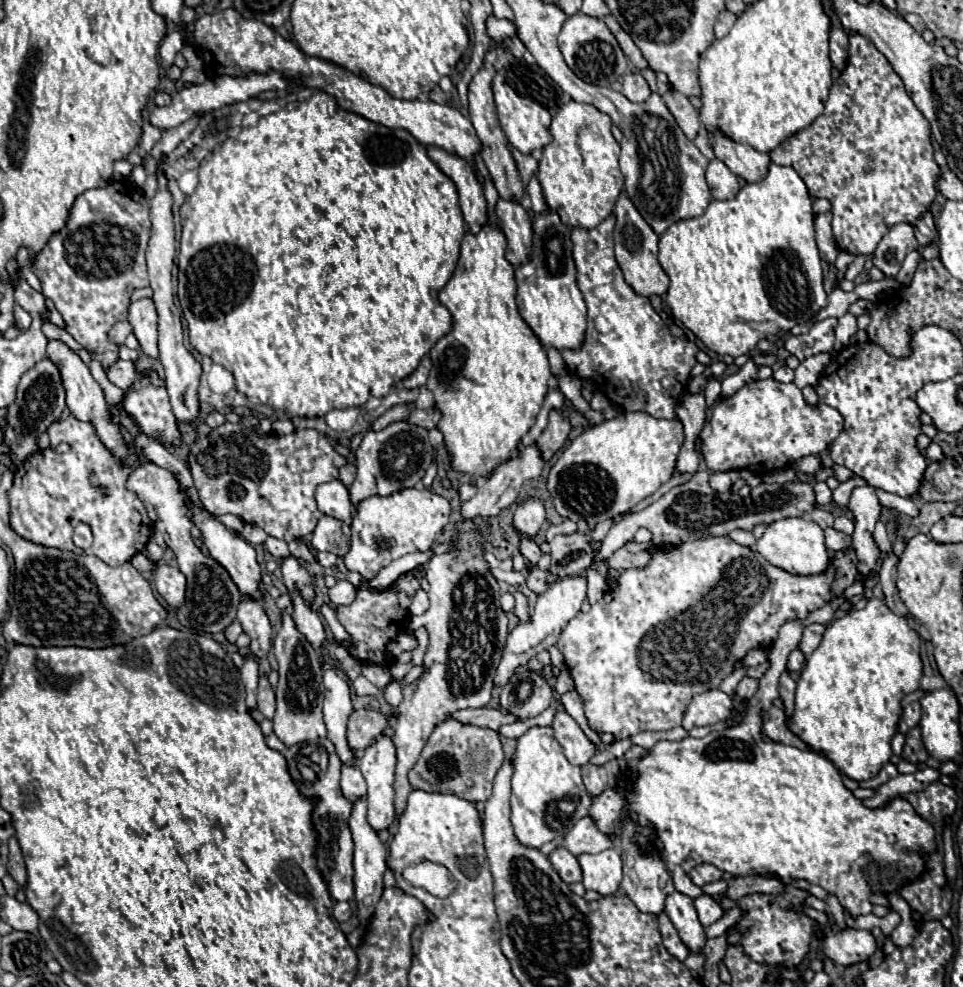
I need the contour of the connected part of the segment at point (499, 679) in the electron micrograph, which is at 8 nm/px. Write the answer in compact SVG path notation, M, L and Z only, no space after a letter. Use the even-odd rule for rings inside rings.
M575 576L563 582L557 582L553 588L549 588L547 592L543 592L537 598L535 604L535 612L529 624L519 624L513 632L509 632L507 636L507 646L501 658L501 664L497 668L497 676L495 676L495 684L505 684L511 676L513 670L521 664L527 664L537 652L545 650L547 646L557 644L557 638L561 634L561 630L567 626L567 622L579 612L583 600L585 600L585 592L587 592L587 580L585 576Z

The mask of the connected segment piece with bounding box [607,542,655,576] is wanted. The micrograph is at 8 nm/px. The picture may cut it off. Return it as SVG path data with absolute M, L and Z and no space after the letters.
M627 542L623 548L620 548L611 556L607 562L608 568L613 568L620 576L625 570L635 568L635 566L645 566L649 560L649 552L653 550L653 544L635 544Z

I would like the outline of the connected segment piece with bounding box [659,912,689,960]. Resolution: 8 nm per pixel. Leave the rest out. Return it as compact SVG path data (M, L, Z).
M665 912L659 914L659 930L663 936L663 944L669 950L669 954L673 954L677 960L685 960L689 956L689 948L681 942L675 926L671 924L671 920L667 918Z

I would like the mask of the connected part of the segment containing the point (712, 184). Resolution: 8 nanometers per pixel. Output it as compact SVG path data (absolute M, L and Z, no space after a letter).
M713 158L709 162L707 184L709 184L711 196L715 200L731 200L739 192L739 188L741 188L739 178L717 158Z

